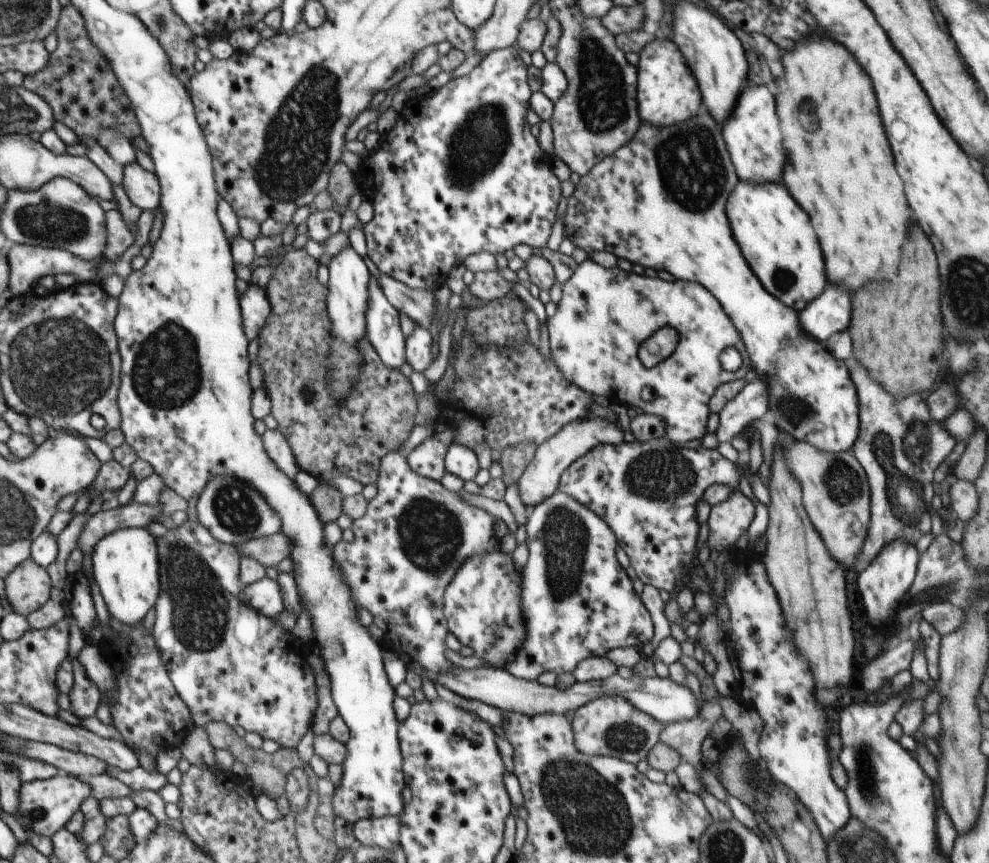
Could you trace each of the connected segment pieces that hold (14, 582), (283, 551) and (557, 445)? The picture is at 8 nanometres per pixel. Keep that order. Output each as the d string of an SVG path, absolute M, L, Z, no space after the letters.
M32 557L18 565L8 578L4 579L4 594L14 613L27 617L42 608L52 590L52 582L46 567L38 566Z
M280 531L267 537L248 540L237 549L241 557L250 556L264 568L276 568L281 560L290 557L290 538Z
M591 415L582 420L570 422L563 426L552 438L548 438L546 442L538 445L534 460L528 464L528 468L524 470L524 474L520 476L518 482L518 490L520 490L520 498L525 506L536 506L546 498L550 498L557 491L560 478L584 454L590 452L594 446L598 444L607 444L618 446L624 441L624 432L622 428L605 418Z

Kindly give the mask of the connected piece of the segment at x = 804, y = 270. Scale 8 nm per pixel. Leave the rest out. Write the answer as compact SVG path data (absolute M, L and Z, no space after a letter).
M739 180L726 202L726 216L742 256L756 274L756 278L762 282L766 292L774 294L774 298L794 310L802 310L810 302L810 298L822 294L822 288L826 286L826 272L816 232L810 224L808 214L794 202L794 198L782 184L754 184Z

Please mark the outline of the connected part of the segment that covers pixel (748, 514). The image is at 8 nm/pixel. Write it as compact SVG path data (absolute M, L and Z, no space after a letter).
M733 490L732 494L711 508L707 520L710 533L708 546L710 549L728 550L748 530L754 516L756 506L754 502L739 490Z

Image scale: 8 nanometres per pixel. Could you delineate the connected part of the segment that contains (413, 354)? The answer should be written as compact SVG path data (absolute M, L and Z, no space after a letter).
M416 325L414 332L406 338L406 363L410 364L414 371L423 374L434 362L431 348L430 331Z

